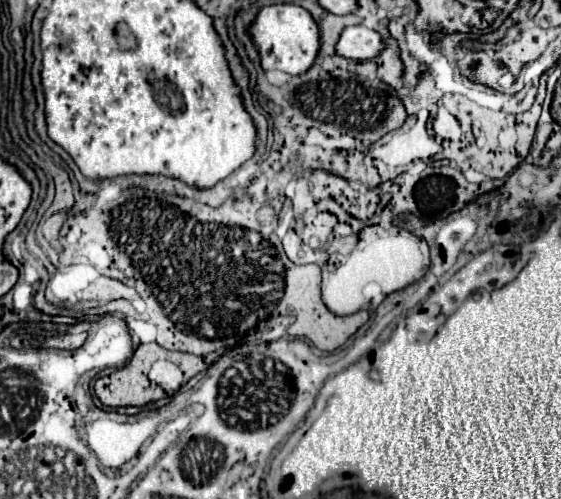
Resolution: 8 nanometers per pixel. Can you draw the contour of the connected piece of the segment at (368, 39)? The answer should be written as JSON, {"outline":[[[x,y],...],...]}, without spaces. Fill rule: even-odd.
{"outline":[[[354,25],[344,29],[336,51],[348,59],[374,59],[384,51],[384,41],[378,31],[364,25]]]}

